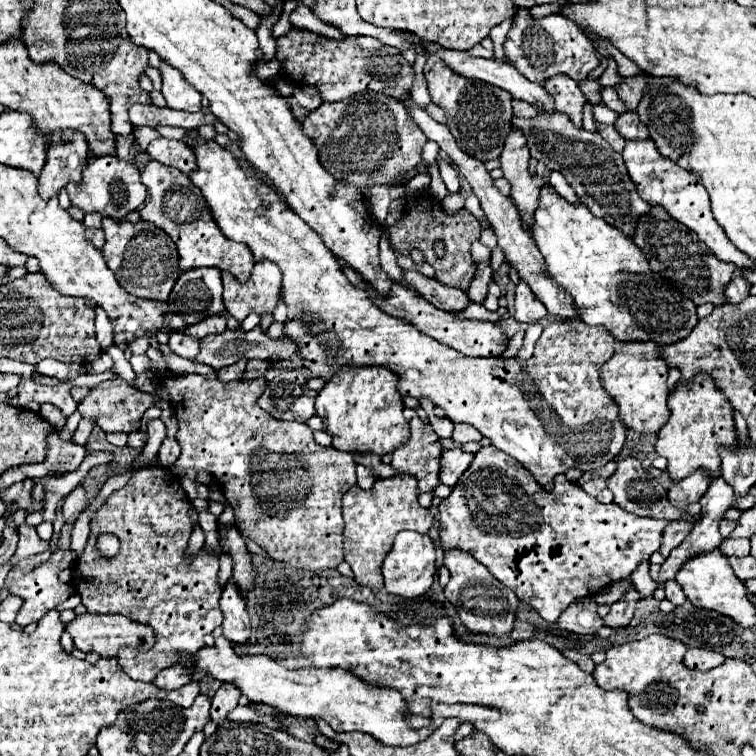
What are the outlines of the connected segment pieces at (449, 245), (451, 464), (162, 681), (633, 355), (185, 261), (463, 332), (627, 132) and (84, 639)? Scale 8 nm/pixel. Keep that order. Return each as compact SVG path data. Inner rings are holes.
M429 195L429 201L419 197L411 203L411 217L401 217L389 229L389 239L391 239L391 247L403 255L407 255L413 247L423 251L425 261L429 265L433 265L437 271L435 273L437 281L451 285L451 287L459 287L463 291L469 289L469 283L471 283L473 273L475 273L475 263L469 255L469 249L471 249L471 243L475 239L479 239L479 221L467 209L461 209L455 215L449 215L443 211L439 199L435 199L431 195ZM437 239L445 241L445 255L443 257L437 257L433 253L433 243Z
M445 449L439 463L441 463L441 471L439 471L439 481L443 485L453 487L459 479L459 475L469 467L473 455L465 453L461 449Z
M181 663L181 665L173 665L169 669L159 671L159 675L153 679L153 683L161 689L179 689L185 683L189 683L191 677L193 677L193 673L183 671L183 663Z
M621 341L613 357L601 367L601 383L605 391L617 401L621 421L637 433L657 433L667 421L667 373L669 367L661 357L663 345L653 341Z
M137 141L131 143L131 155L135 157L137 165L141 165L141 181L149 191L149 197L145 201L145 207L139 211L143 221L151 221L157 227L161 227L177 245L179 251L179 267L181 271L193 269L193 267L217 267L221 271L233 273L239 281L247 281L251 275L251 269L255 265L253 255L245 243L235 243L227 239L211 219L211 211L201 195L201 191L191 183L191 179L175 169L161 165L159 161L151 159Z
M393 281L391 285L391 295L381 299L381 309L389 315L395 315L413 327L421 329L433 339L439 339L441 343L447 343L449 347L455 347L457 351L463 351L463 355L475 355L475 357L491 357L491 355L501 355L507 349L507 337L505 333L495 325L495 323L481 323L473 319L457 319L447 311L439 311L431 303L427 303L421 295L415 291L403 287L399 281Z
M621 113L619 119L615 121L615 129L625 137L625 139L647 139L647 127L639 121L639 115L633 113Z
M83 613L77 615L65 631L73 637L75 647L81 651L95 651L101 657L103 655L117 655L119 649L131 647L131 649L149 650L155 645L155 631L147 625L133 623L131 619L123 619L123 615L93 615L93 613Z

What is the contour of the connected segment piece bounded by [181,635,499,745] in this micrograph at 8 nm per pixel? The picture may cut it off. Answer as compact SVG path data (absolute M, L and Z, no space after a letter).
M223 635L215 639L213 647L203 647L195 655L183 655L181 661L183 663L191 661L195 669L207 669L211 677L237 685L241 693L249 697L251 703L267 703L291 717L321 717L323 721L329 723L333 731L369 733L387 745L415 745L423 741L431 733L431 729L439 727L441 721L447 717L457 717L461 723L477 723L477 721L495 719L499 715L499 711L489 707L479 707L479 705L431 703L433 723L425 729L415 731L403 719L409 711L397 691L385 687L371 687L341 667L285 669L267 655L239 657L233 653L233 643Z

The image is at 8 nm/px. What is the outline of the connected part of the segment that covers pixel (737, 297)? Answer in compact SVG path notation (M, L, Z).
M737 269L731 281L723 289L723 297L725 297L723 303L741 303L743 299L749 297L749 291L751 291L751 283L743 277L743 271Z

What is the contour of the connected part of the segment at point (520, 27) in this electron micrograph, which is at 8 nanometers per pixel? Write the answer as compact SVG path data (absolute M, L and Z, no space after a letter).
M517 9L513 17L513 25L507 33L507 39L503 43L507 61L529 81L543 83L543 79L549 79L551 75L565 73L575 81L581 81L587 77L591 69L599 65L601 55L595 51L593 43L583 35L583 31L577 27L575 21L561 13L545 15L545 17L533 17L529 9Z

